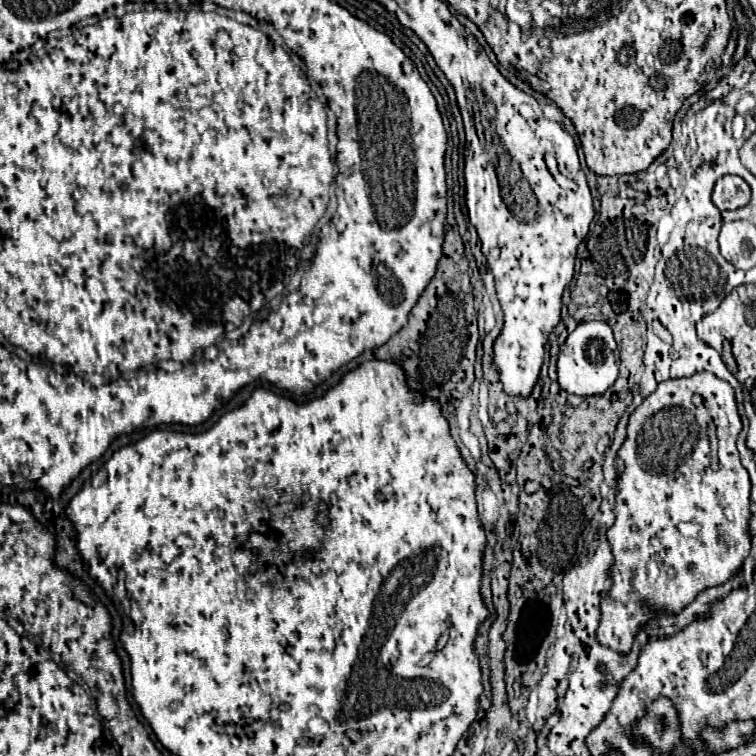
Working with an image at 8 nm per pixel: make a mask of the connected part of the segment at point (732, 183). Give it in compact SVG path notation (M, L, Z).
M724 175L714 185L712 201L720 211L744 207L750 201L750 187L742 177Z

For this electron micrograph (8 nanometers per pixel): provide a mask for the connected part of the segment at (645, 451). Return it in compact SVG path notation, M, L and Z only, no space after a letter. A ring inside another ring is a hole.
M696 373L686 379L668 379L658 385L658 389L634 409L628 419L626 439L618 451L618 459L624 463L622 471L618 469L616 479L616 521L606 531L614 561L612 561L612 589L600 603L600 627L596 631L596 639L600 645L624 655L632 649L634 637L642 631L642 627L658 613L674 613L678 615L688 603L696 599L708 587L724 585L730 577L734 577L744 559L750 553L750 537L748 537L748 517L750 511L750 477L742 467L736 437L742 429L742 421L734 401L734 389L718 379L712 373ZM714 421L718 435L716 459L712 457L712 447L708 439L708 425ZM694 521L700 525L700 533L696 539L682 537L678 531L678 523ZM648 561L654 561L658 569L650 573L646 569Z

